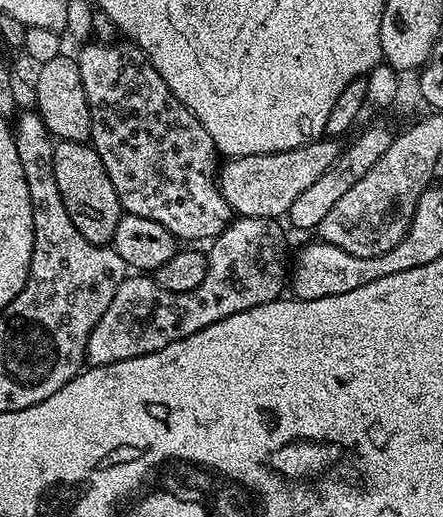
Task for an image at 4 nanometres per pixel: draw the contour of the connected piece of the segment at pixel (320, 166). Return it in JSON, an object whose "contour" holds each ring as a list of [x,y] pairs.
{"contour":[[[324,136],[285,152],[228,157],[220,165],[217,175],[221,196],[225,196],[229,208],[238,217],[282,219],[293,200],[333,168],[341,149],[340,143],[335,142],[338,141],[334,137]]]}

